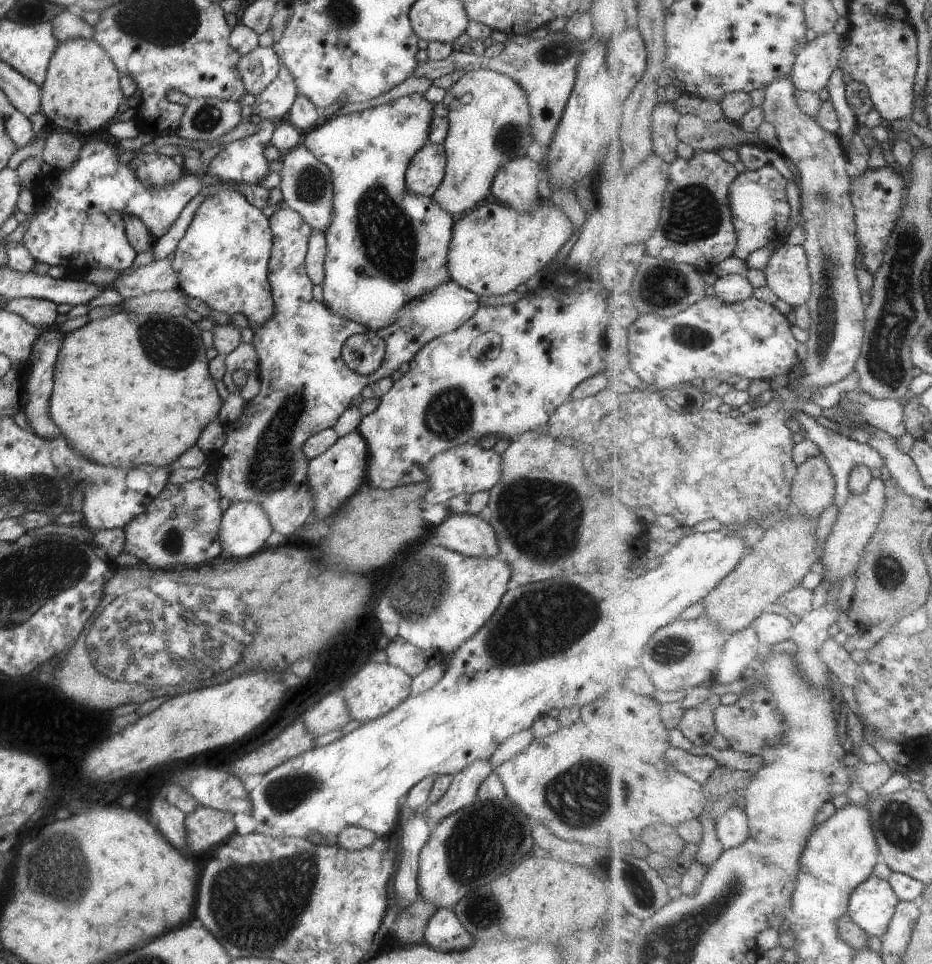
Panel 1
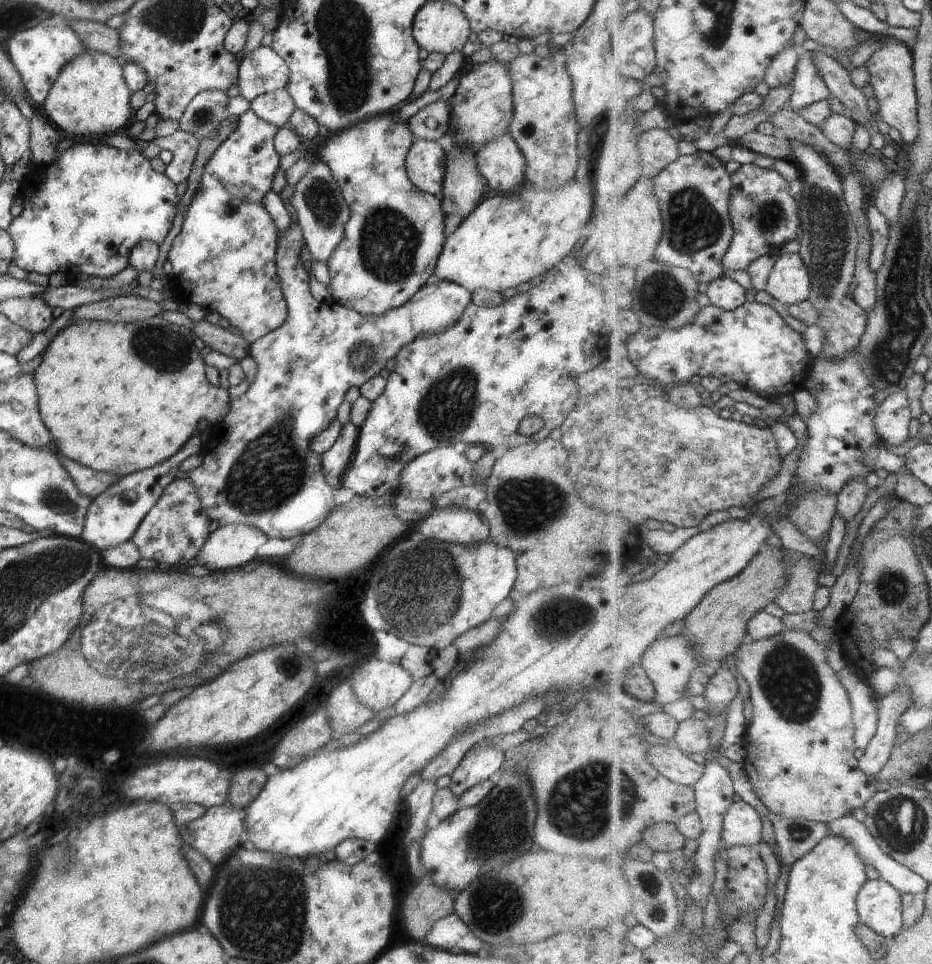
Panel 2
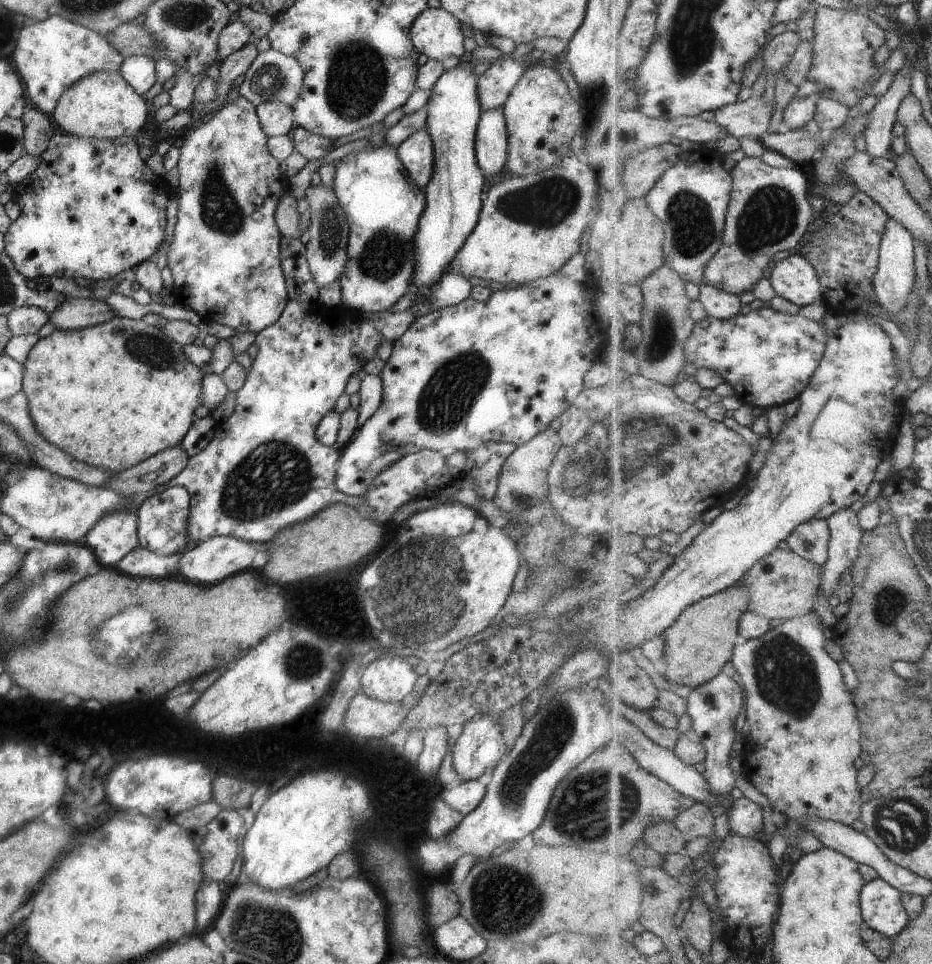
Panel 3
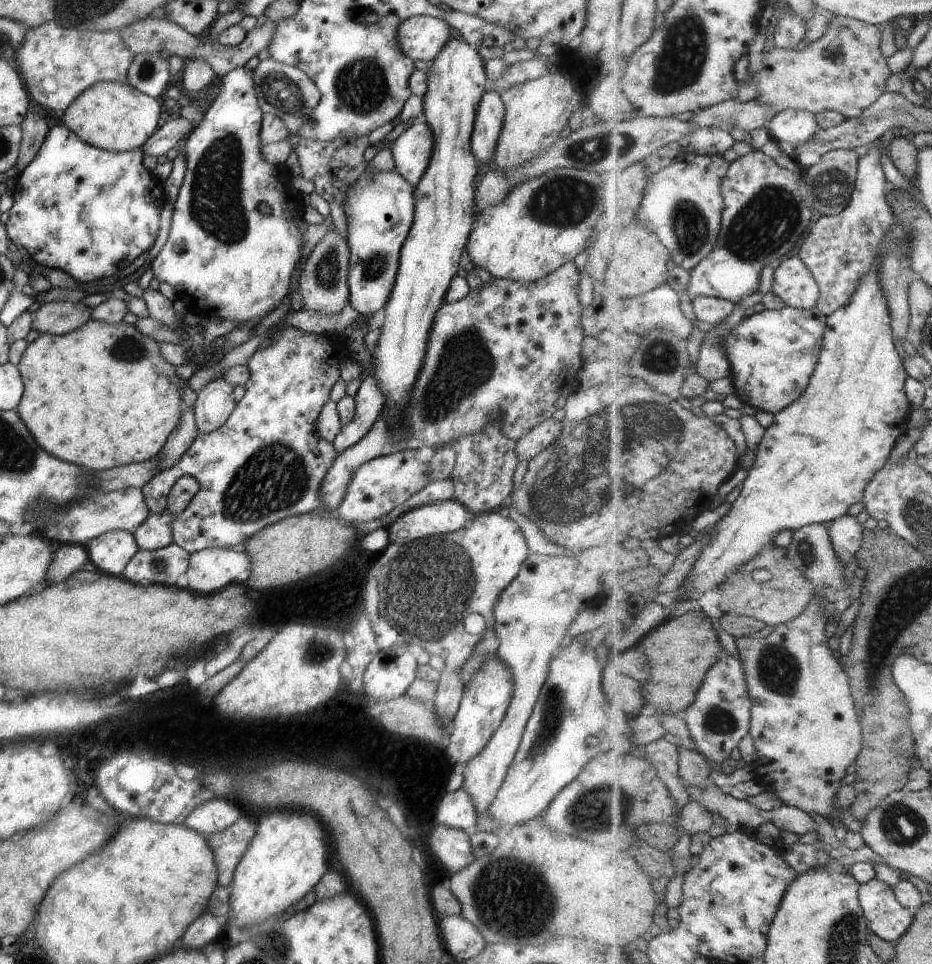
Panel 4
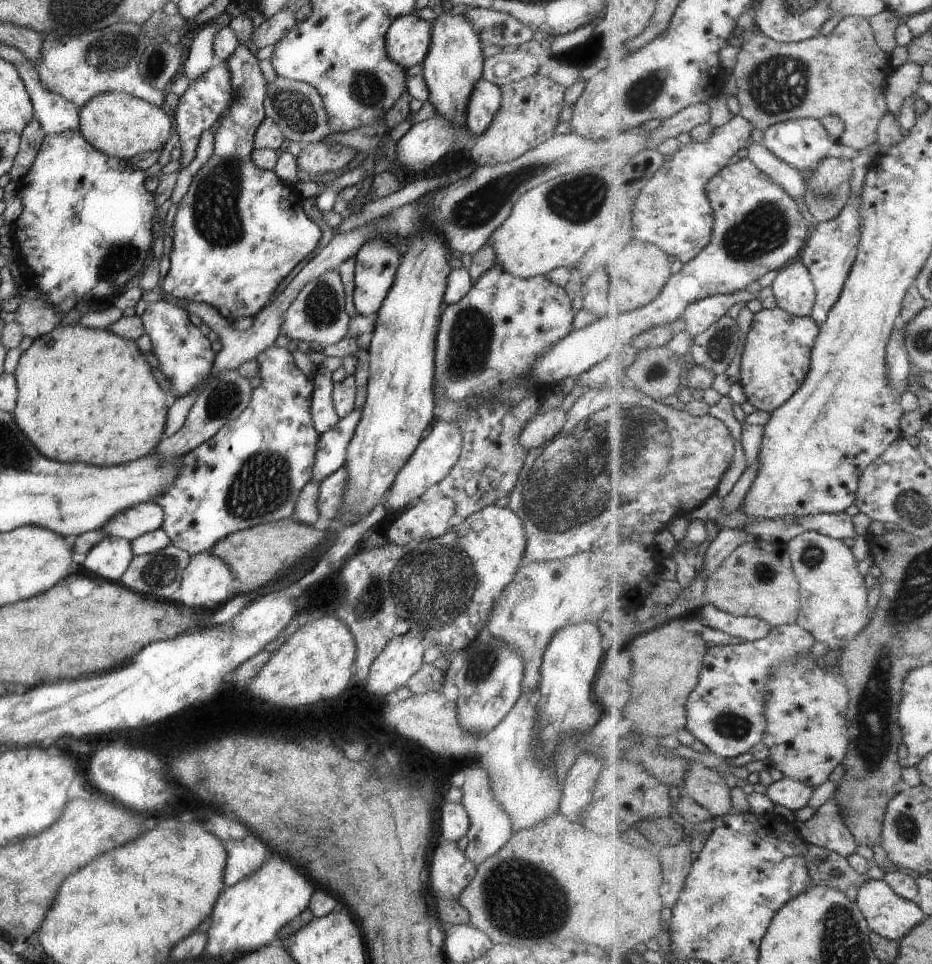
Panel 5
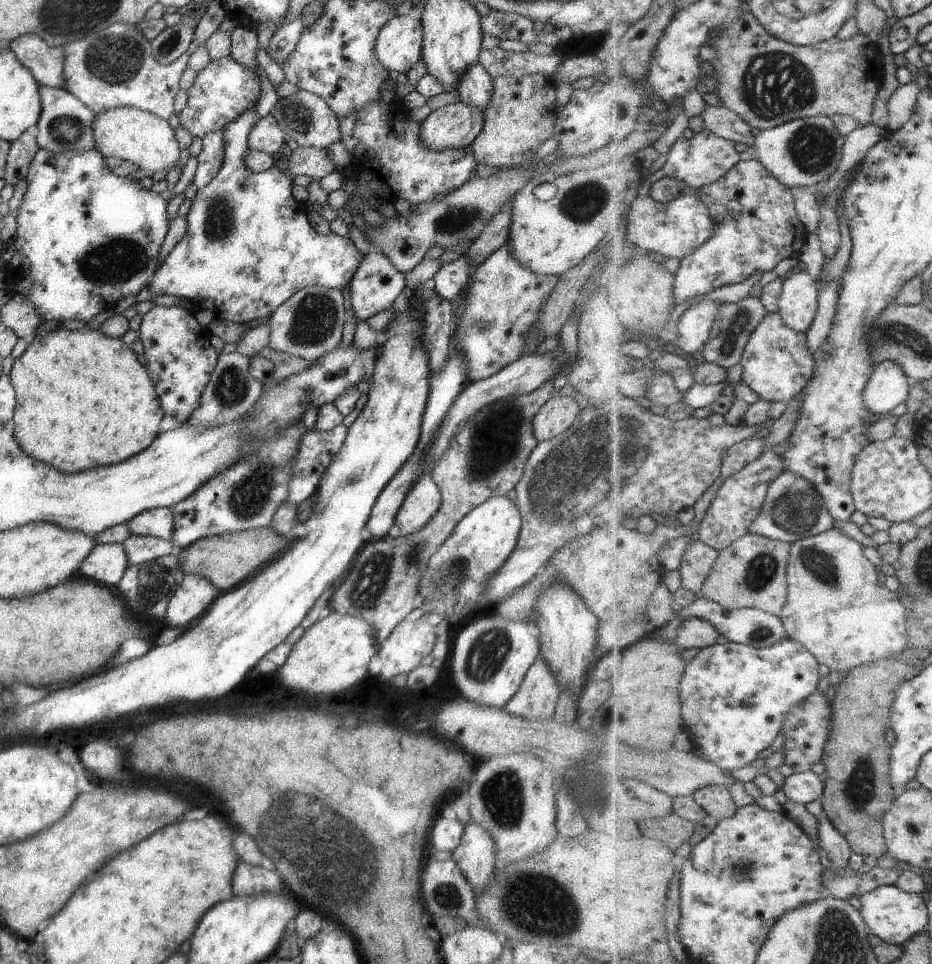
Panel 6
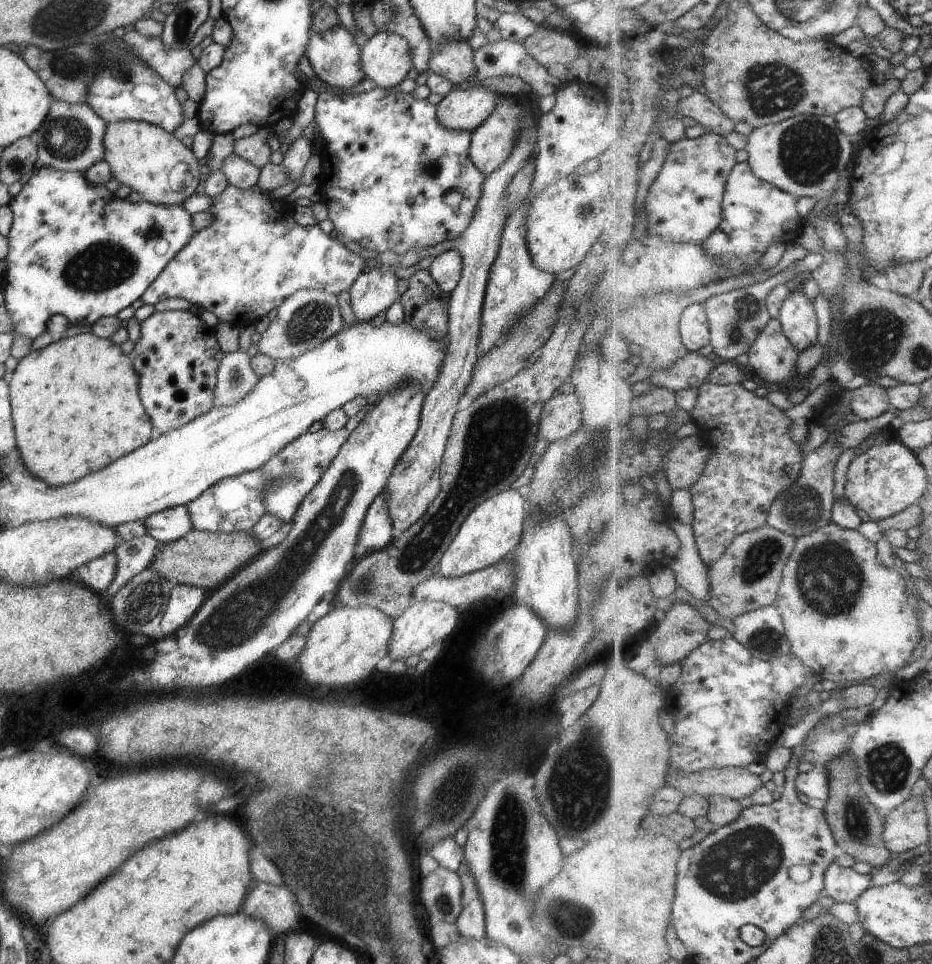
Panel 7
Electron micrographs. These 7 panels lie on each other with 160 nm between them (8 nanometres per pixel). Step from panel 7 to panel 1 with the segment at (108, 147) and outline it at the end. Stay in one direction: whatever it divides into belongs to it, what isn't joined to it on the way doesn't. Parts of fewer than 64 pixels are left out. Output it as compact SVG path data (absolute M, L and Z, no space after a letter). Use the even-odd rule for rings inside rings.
M92 39L67 40L53 48L45 79L41 84L40 113L48 124L69 130L72 134L93 132L107 124L117 114L117 108L123 100L119 87L120 73L103 48Z

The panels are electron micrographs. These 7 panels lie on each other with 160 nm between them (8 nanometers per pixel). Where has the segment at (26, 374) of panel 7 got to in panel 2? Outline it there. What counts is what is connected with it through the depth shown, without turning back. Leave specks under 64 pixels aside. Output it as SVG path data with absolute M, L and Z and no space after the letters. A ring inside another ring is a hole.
M157 317L143 318L134 322L118 321L115 323L85 320L80 321L79 324L60 329L47 344L41 360L39 360L39 366L32 373L38 396L39 416L55 447L57 447L58 455L73 460L81 466L91 468L93 471L111 472L123 476L155 466L155 464L175 455L179 448L191 437L191 434L196 432L196 425L200 418L204 418L209 425L220 421L229 407L228 390L207 383L201 352L197 351L193 344L195 340L195 336L187 328L169 324Z

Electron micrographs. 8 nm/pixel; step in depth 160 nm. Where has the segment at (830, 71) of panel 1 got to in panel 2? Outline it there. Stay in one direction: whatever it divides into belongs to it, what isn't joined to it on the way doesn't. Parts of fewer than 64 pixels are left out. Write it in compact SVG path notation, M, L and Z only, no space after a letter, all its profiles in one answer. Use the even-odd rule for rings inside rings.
M807 52L797 62L793 86L795 86L795 90L787 106L794 110L809 108L817 102L832 97L831 90L825 85L817 66L813 64L813 54L811 52Z

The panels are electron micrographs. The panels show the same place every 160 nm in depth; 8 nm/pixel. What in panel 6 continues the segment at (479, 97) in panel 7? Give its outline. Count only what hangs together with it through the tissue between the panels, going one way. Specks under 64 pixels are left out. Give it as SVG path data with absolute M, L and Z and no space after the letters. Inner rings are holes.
M461 101L436 108L420 122L418 136L421 146L437 152L445 149L466 149L479 134L483 124L482 118L480 109L471 108Z

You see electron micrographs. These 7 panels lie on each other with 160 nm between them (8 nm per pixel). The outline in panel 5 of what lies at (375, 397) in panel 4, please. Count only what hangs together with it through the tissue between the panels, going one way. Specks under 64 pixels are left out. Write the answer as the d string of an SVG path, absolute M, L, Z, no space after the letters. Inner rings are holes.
M362 406L353 407L328 431L319 435L309 481L321 482L328 474L344 464L345 451L361 418L361 411Z

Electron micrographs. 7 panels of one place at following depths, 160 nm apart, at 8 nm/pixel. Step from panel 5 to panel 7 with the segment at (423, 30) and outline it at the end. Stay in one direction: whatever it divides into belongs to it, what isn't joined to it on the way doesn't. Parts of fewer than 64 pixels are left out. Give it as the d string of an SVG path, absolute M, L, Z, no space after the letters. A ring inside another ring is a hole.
M377 31L361 46L360 61L364 76L387 90L405 79L412 67L410 48L398 34Z

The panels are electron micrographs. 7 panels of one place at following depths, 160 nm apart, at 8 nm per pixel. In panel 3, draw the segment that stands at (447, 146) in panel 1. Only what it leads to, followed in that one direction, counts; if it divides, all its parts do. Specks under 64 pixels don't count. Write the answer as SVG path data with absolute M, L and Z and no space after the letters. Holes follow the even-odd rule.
M504 56L489 63L488 68L479 74L477 78L477 100L481 110L491 110L491 108L502 108L509 92L517 85L517 80L521 74L533 63L529 58L512 59L511 56Z

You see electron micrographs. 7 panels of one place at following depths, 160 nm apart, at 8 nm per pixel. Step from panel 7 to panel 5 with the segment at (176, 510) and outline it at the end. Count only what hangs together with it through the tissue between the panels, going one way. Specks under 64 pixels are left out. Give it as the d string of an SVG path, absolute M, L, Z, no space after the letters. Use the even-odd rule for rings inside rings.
M143 501L110 516L100 529L105 535L130 541L141 533L159 528L162 520L161 508L151 501Z

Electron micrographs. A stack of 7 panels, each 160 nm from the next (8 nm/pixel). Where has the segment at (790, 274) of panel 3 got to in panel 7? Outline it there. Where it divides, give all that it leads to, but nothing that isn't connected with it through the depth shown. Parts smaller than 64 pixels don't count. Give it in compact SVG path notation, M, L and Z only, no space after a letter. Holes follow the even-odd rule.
M802 290L792 292L781 307L778 318L785 336L796 346L799 354L819 340L819 322L812 300Z

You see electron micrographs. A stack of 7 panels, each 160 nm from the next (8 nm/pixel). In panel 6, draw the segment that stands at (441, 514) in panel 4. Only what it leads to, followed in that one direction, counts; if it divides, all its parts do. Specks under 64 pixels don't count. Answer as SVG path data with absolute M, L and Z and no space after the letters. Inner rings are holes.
M424 471L406 492L401 506L395 513L393 524L389 527L388 535L399 539L423 528L440 505L440 492L433 482L432 474Z

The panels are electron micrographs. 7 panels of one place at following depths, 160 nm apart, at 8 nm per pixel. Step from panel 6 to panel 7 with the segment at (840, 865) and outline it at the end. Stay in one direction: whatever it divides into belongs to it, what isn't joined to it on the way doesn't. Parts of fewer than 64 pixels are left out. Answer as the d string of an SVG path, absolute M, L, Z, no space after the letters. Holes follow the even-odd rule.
M833 861L826 872L826 894L837 902L848 902L856 906L856 900L872 886L870 875L855 872L851 867L839 866Z

